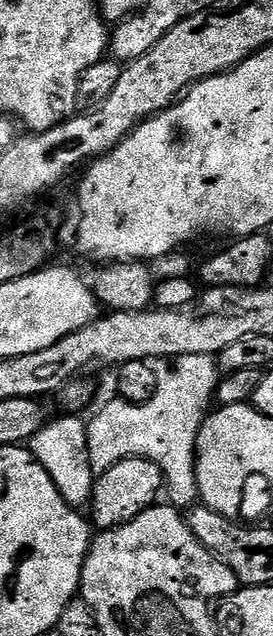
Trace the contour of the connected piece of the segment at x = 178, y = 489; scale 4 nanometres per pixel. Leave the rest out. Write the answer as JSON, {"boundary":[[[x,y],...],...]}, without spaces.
{"boundary":[[[178,354],[170,358],[155,360],[153,367],[157,374],[158,390],[150,401],[136,404],[114,397],[93,419],[87,422],[90,467],[96,475],[100,475],[120,460],[139,458],[154,461],[164,472],[166,497],[168,495],[169,504],[177,509],[188,509],[199,500],[196,443],[201,425],[207,418],[208,410],[213,404],[216,390],[219,387],[219,362],[215,356],[208,354]]]}

